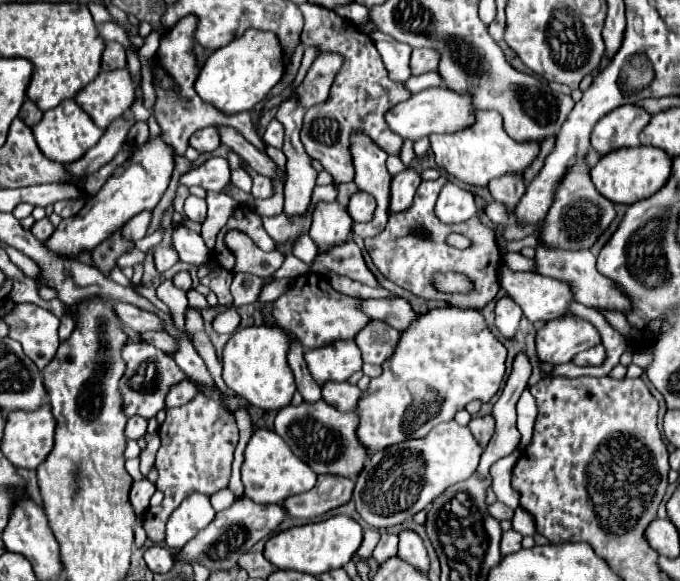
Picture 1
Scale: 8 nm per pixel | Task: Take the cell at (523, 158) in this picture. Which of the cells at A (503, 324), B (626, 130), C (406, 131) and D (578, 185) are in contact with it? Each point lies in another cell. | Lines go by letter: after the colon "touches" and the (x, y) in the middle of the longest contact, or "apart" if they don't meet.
A: apart
B: apart
C: touches (456, 129)
D: apart

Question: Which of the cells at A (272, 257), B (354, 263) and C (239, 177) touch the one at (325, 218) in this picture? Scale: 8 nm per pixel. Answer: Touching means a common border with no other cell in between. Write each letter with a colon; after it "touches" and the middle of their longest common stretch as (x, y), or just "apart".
A: apart
B: touches (334, 247)
C: apart

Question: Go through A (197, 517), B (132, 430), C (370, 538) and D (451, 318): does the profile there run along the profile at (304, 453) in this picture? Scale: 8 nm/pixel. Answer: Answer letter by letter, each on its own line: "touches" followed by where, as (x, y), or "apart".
A: apart
B: apart
C: apart
D: touches (356, 433)

